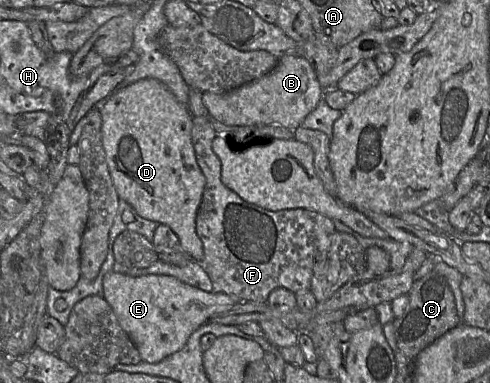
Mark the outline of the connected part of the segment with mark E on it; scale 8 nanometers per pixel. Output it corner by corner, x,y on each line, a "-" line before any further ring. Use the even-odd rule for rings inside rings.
111,271
103,279
102,296
143,362
158,363
181,350
193,332
212,317
232,309
239,299
222,292
205,292
174,276
130,276

